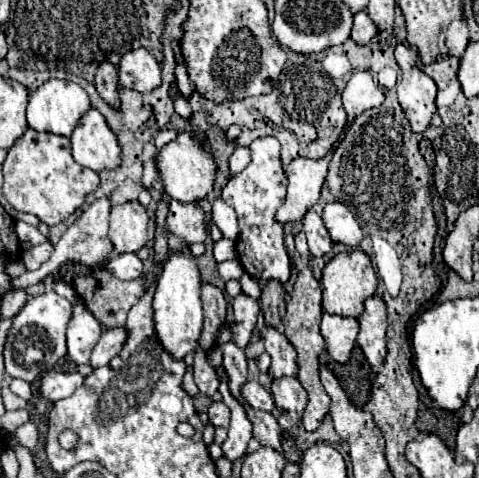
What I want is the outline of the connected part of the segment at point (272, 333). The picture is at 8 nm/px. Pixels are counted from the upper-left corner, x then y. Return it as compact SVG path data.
M264 326L260 328L260 334L264 338L264 348L272 358L270 370L268 374L272 378L280 378L280 376L296 376L298 374L298 366L296 366L296 350L290 344L290 340L284 336L282 328L272 328L272 326Z

